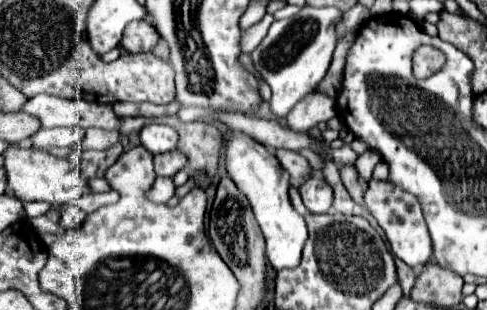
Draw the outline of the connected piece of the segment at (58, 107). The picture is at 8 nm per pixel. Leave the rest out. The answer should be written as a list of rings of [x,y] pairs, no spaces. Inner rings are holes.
[[[35,96],[27,100],[23,112],[29,112],[41,120],[43,128],[53,126],[81,126],[87,128],[103,128],[103,130],[119,130],[123,120],[113,112],[109,104],[91,104],[85,100],[65,100],[55,96]]]

